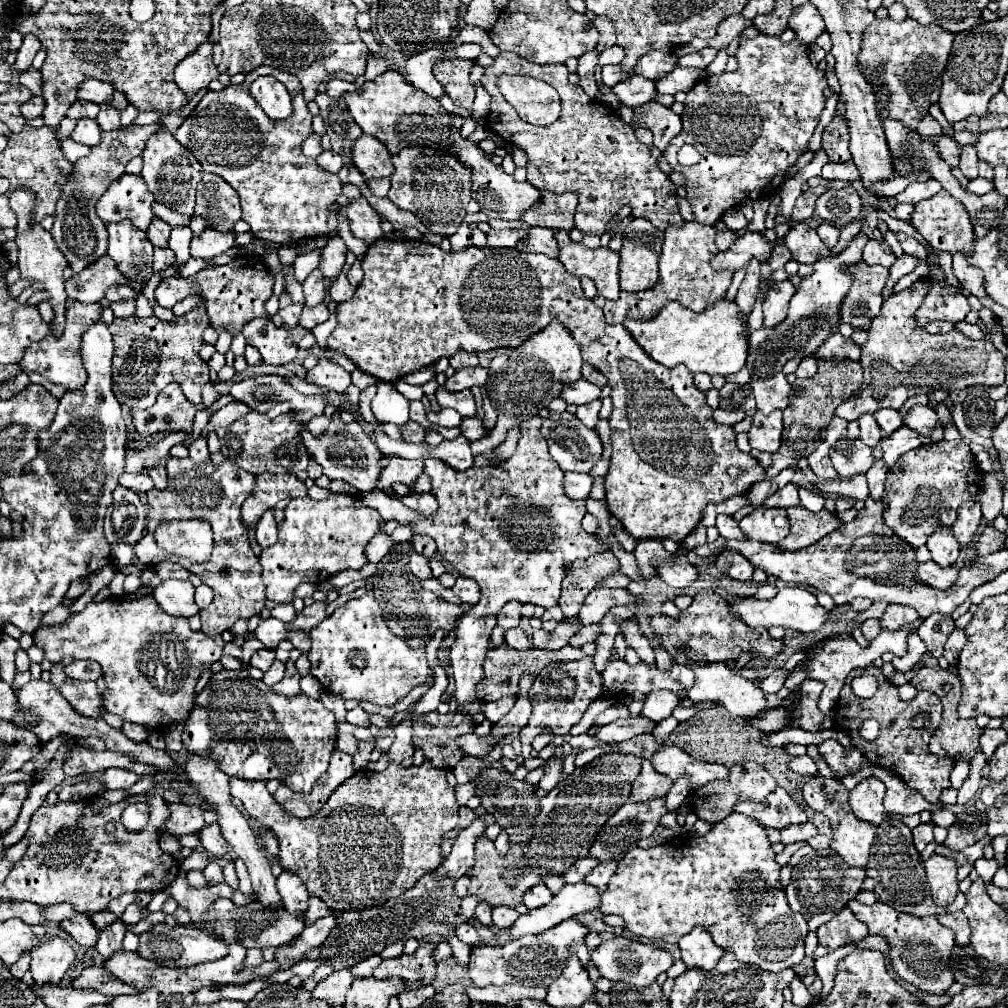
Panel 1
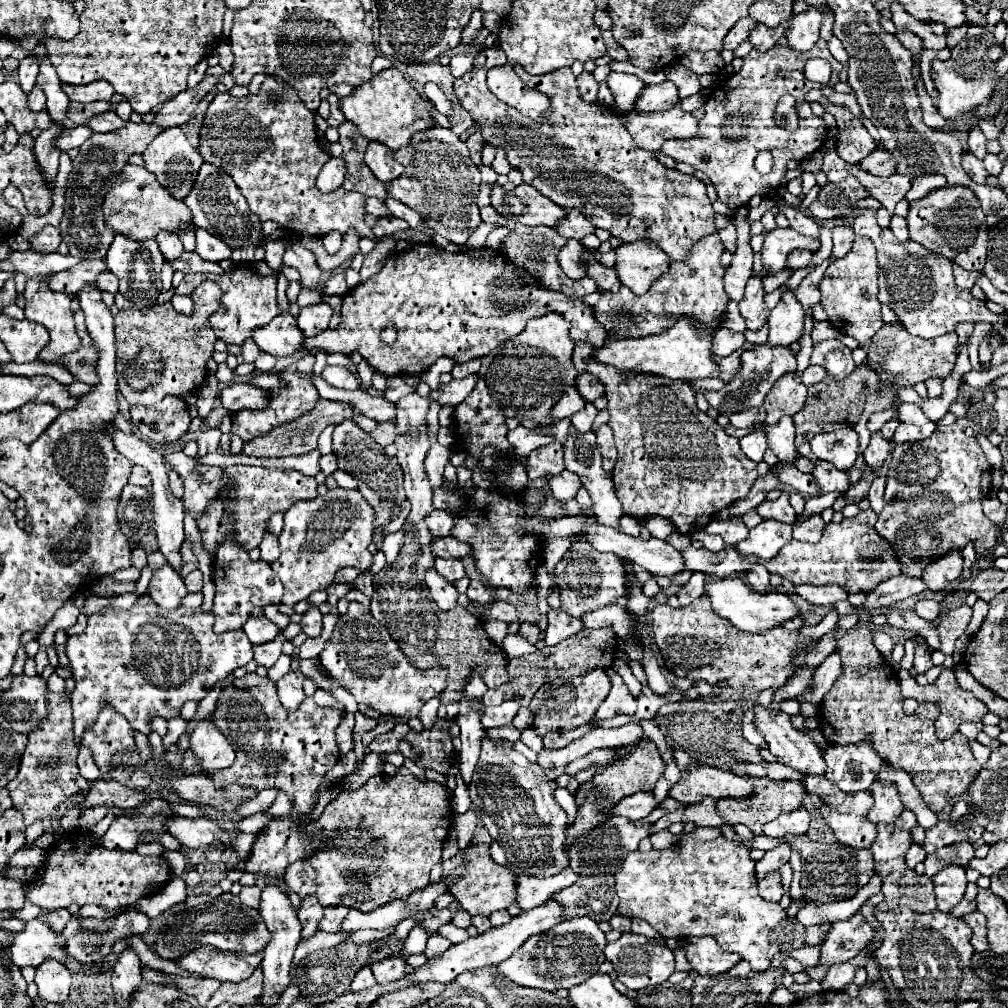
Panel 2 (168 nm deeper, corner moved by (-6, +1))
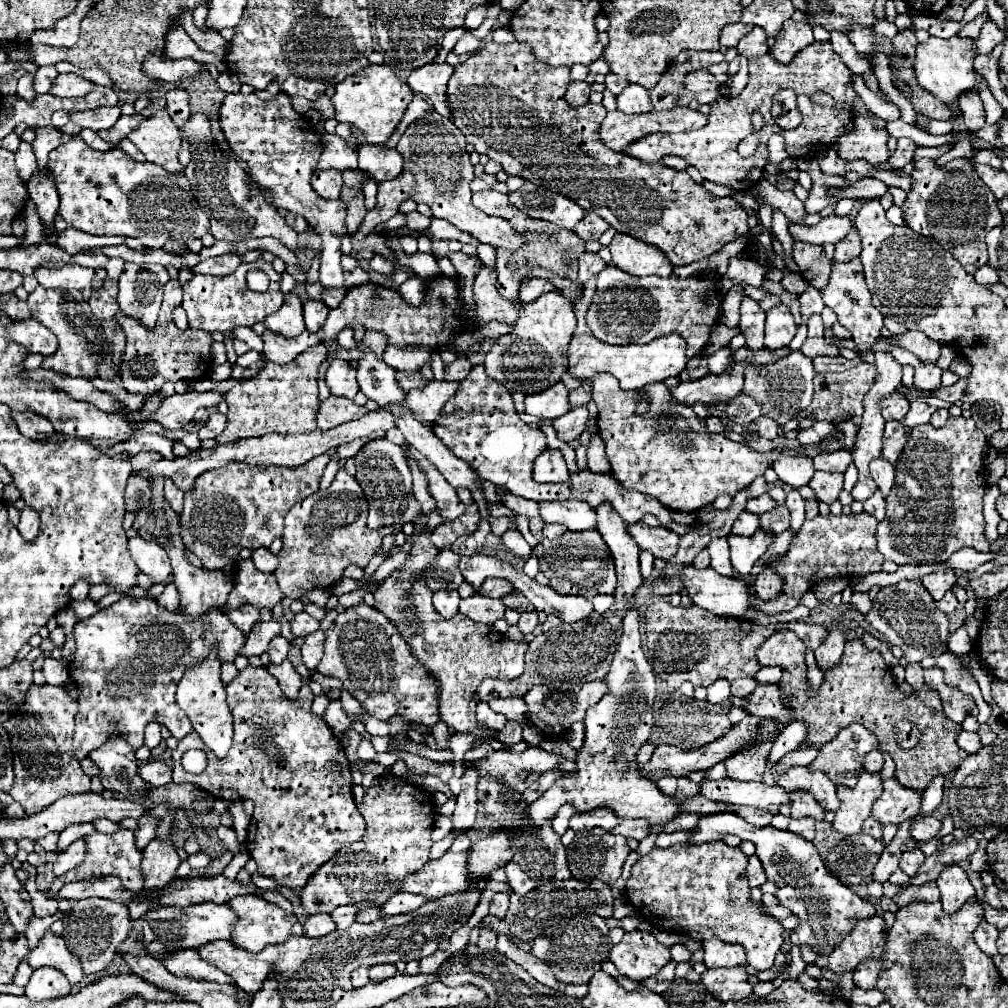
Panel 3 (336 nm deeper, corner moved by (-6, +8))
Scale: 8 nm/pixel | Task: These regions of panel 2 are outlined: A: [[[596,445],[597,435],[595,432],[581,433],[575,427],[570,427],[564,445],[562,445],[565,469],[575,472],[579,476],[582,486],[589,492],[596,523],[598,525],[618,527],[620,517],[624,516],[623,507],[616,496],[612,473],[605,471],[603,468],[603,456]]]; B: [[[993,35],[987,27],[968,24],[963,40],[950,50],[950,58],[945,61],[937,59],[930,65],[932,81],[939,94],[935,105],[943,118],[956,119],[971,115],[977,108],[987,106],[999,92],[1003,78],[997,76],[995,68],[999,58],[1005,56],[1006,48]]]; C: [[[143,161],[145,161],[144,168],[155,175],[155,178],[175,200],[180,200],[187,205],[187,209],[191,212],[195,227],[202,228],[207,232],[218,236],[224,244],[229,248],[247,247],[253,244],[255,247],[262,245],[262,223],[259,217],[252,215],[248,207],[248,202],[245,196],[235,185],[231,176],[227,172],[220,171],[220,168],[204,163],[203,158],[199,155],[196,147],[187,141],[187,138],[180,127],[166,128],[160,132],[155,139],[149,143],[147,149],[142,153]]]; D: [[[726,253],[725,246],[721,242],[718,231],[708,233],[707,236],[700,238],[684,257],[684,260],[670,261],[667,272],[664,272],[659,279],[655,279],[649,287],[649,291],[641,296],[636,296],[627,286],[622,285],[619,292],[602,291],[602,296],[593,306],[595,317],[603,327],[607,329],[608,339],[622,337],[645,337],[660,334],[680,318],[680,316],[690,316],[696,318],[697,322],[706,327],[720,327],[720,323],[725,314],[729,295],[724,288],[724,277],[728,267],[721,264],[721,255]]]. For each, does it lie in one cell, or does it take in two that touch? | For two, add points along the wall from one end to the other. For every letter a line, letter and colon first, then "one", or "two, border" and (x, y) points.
A: one
B: one
C: two, border (204, 163), (198, 169), (193, 186), (181, 200)
D: one

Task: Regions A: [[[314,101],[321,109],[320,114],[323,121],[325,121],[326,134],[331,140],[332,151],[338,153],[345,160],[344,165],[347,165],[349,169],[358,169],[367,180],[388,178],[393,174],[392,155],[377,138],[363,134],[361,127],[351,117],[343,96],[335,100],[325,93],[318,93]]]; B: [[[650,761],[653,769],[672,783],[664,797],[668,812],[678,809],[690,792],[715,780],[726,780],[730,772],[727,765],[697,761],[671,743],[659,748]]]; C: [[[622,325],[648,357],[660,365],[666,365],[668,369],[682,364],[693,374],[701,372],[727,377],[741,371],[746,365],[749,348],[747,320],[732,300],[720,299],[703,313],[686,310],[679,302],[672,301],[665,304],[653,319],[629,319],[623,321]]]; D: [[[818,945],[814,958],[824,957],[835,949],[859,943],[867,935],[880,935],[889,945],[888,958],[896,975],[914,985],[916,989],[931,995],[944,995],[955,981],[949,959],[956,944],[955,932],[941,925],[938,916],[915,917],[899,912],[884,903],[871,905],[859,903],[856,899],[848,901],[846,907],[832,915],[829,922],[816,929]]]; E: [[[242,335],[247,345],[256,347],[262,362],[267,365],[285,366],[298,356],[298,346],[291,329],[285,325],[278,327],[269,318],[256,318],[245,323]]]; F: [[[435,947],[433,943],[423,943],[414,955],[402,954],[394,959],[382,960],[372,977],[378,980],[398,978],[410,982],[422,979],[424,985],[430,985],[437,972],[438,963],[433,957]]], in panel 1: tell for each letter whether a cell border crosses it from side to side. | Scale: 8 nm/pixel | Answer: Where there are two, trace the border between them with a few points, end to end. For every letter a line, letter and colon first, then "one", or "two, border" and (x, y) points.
A: two, border (364, 134), (352, 145), (351, 161), (356, 167)
B: two, border (672, 784), (678, 778), (684, 776), (688, 781), (690, 791)
C: one
D: two, border (846, 907), (866, 926), (870, 933)
E: one
F: one

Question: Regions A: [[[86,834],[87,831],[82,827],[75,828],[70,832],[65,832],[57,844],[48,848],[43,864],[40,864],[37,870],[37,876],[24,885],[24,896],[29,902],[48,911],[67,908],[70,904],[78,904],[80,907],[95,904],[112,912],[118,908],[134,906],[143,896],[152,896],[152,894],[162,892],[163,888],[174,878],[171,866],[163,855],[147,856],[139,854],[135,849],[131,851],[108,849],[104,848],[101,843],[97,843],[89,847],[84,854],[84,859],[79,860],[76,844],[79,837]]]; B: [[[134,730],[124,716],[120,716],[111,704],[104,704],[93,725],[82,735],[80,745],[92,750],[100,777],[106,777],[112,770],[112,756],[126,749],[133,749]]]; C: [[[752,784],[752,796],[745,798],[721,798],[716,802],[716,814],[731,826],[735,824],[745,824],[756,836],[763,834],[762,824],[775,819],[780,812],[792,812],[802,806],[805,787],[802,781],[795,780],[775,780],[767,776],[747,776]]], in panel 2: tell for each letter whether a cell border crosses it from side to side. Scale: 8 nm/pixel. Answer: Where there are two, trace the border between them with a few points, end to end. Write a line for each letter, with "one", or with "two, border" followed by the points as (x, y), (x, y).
A: one
B: one
C: one

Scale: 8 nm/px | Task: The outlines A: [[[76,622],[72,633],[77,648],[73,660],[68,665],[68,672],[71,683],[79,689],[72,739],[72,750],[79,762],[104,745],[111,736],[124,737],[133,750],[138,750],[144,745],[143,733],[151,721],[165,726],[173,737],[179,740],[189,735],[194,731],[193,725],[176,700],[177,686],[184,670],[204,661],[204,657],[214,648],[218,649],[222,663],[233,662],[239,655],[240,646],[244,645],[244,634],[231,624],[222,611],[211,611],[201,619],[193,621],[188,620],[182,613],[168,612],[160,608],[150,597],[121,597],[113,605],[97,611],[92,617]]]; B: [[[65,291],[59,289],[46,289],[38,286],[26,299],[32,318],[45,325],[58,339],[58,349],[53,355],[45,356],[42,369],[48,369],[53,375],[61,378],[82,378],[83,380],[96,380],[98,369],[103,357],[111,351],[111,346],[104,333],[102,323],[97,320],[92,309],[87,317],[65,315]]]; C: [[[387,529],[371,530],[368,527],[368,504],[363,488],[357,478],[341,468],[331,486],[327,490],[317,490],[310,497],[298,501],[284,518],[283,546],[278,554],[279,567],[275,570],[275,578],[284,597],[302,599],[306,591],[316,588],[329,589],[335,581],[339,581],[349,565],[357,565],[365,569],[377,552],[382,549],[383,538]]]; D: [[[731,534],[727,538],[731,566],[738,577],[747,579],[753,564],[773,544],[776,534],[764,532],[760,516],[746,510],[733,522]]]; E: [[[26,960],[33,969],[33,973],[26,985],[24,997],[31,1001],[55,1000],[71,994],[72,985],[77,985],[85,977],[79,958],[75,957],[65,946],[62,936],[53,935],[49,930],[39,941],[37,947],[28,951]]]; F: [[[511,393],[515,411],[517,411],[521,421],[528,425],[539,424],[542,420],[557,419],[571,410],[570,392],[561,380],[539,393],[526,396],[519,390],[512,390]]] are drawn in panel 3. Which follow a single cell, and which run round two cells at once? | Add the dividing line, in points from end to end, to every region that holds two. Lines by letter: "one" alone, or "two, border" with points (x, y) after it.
A: one
B: one
C: one
D: two, border (761, 529), (759, 528), (751, 536), (732, 535)
E: two, border (33, 970), (39, 966), (54, 967), (66, 978), (71, 986)
F: two, border (525, 396), (523, 405), (525, 410), (529, 414), (534, 414), (540, 421)

